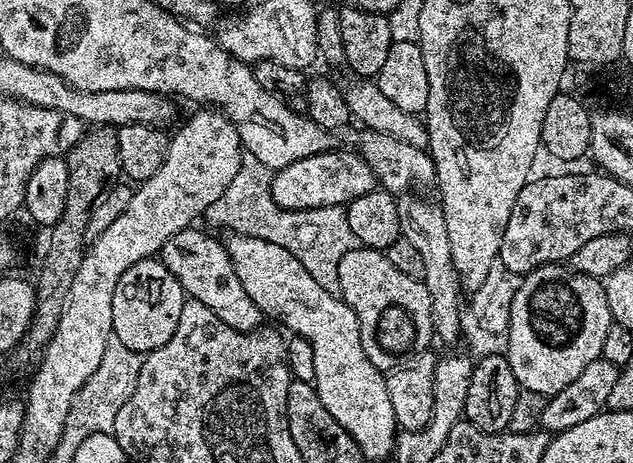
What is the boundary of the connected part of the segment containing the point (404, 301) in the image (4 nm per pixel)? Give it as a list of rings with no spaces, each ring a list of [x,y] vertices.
[[[357,245],[338,265],[338,281],[344,302],[354,309],[362,333],[362,349],[377,369],[385,373],[405,367],[411,359],[433,346],[430,293],[423,282],[406,277],[390,265],[387,254]]]

